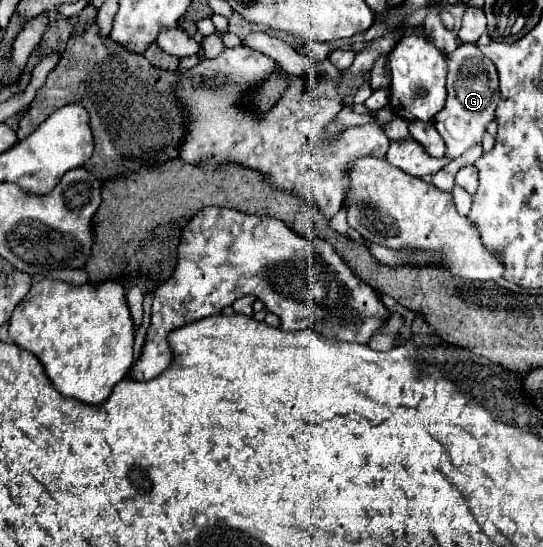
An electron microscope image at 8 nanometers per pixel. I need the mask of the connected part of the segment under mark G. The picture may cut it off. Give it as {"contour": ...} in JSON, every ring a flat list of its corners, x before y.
{"contour":[[461,43,447,55,447,67,447,103,435,115,435,127,447,145,445,159,455,161,467,149,481,143,487,125,495,119,495,109,499,105,499,79,495,65,475,45]]}

